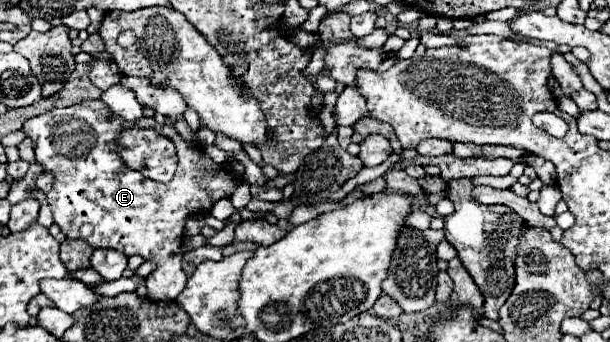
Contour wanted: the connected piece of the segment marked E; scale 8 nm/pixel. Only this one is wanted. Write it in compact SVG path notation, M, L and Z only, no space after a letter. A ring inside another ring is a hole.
M101 99L53 109L25 121L23 125L23 131L35 145L37 163L43 167L43 173L53 173L53 189L47 193L47 203L53 211L55 223L69 239L83 239L93 249L117 249L125 255L141 255L147 261L155 261L157 269L147 277L147 297L153 301L173 301L187 285L187 275L181 269L181 245L187 217L195 213L209 215L219 199L231 197L241 185L241 177L235 177L225 165L217 165L203 149L199 149L199 143L187 143L175 129L173 132L171 130L169 127L159 127L154 118L143 117L135 122L125 121L121 117L113 119L111 109ZM131 127L153 129L164 135L173 133L179 155L179 167L173 181L157 183L147 177L137 177L137 171L131 171L121 163L115 139L123 129Z

